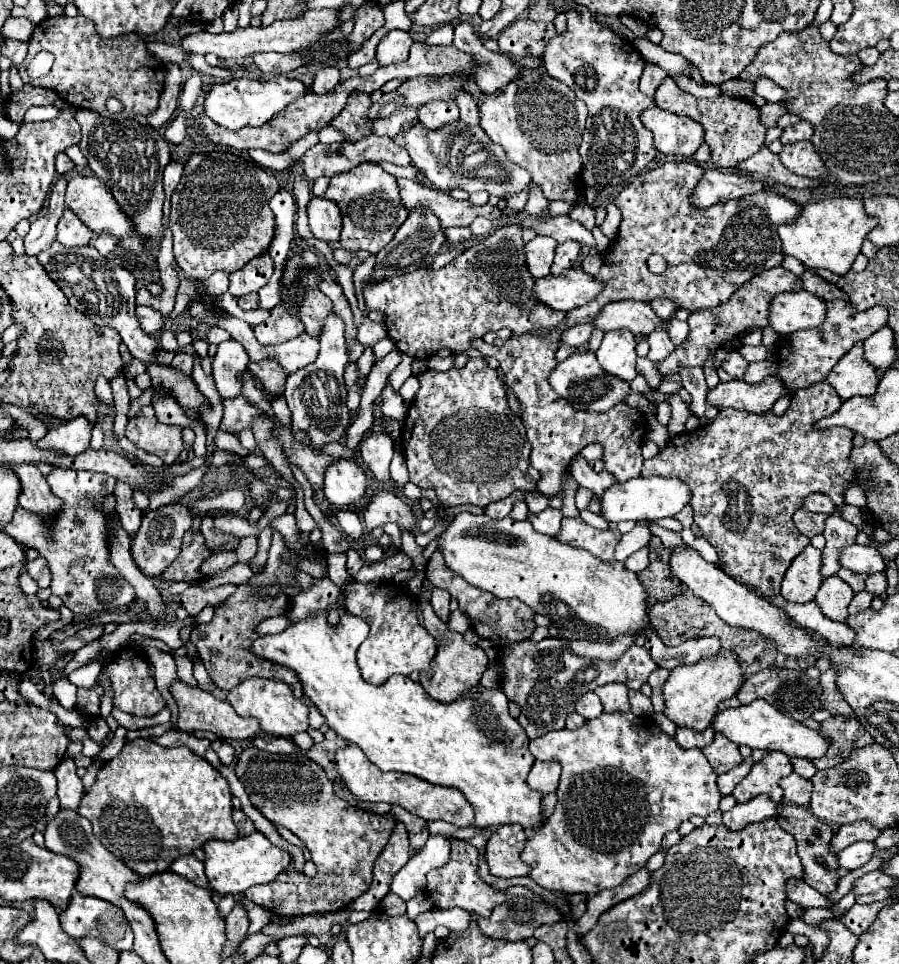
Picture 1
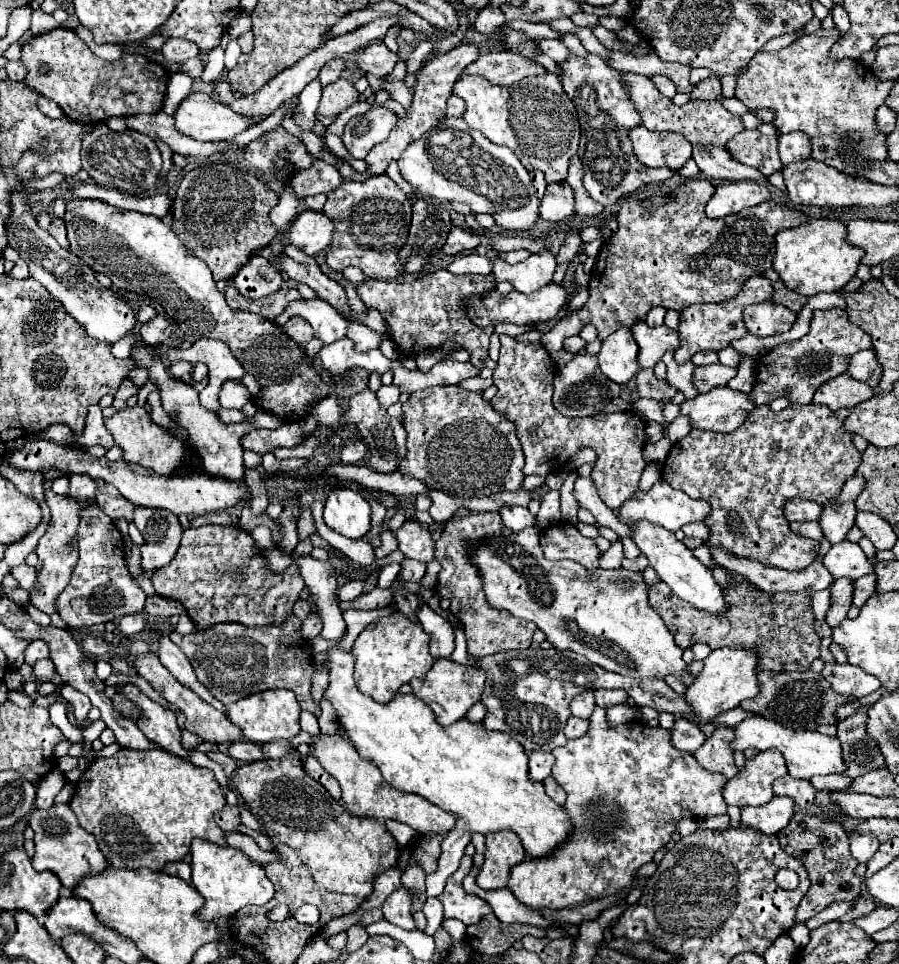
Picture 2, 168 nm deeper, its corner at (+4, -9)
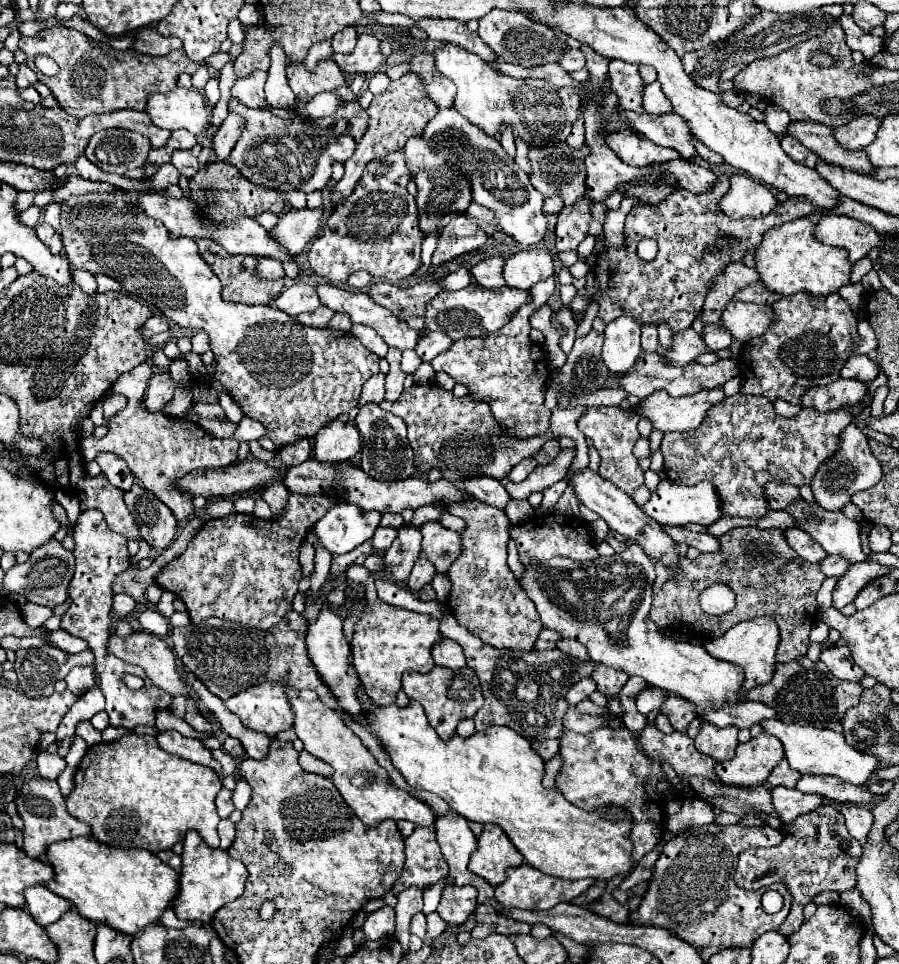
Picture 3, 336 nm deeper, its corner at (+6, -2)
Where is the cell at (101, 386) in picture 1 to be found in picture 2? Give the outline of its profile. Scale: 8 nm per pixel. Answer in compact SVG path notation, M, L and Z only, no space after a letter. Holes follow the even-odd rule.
M95 404L89 408L89 414L87 414L87 422L85 422L85 428L81 434L73 434L73 442L77 446L103 446L105 450L109 450L113 446L113 436L103 428L103 414L101 414L101 408Z

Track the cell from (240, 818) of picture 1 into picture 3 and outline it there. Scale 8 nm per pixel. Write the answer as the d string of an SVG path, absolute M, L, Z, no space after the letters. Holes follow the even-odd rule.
M221 789L219 791L219 795L217 795L217 799L215 799L215 807L217 807L217 815L221 817L221 819L227 819L233 811L235 811L235 805L233 805L233 801L231 801L231 791L229 789Z

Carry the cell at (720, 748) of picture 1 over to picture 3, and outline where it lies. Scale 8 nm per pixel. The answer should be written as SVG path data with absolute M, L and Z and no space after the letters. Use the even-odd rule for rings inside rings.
M703 723L699 735L695 737L695 747L699 753L709 755L717 761L731 761L737 747L737 727L715 727Z

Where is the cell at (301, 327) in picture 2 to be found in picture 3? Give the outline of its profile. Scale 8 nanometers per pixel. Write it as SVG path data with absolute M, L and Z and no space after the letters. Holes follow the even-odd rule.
M321 305L315 313L301 313L301 315L299 315L299 317L295 317L295 319L297 319L301 325L323 329L323 327L327 325L327 321L329 321L333 315L335 315L335 313L333 313L329 307Z

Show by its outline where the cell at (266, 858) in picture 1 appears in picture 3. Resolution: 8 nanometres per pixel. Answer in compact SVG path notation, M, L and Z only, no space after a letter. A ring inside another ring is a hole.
M187 831L183 841L183 869L181 869L181 891L173 903L173 911L179 919L185 921L199 921L199 923L211 923L213 915L231 899L237 899L243 895L247 875L249 871L239 863L237 859L231 859L227 851L223 849L207 849L205 841L199 837L197 831Z

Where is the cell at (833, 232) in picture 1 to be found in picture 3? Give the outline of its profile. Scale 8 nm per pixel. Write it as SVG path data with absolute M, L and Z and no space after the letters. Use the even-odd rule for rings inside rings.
M801 217L767 231L755 255L755 269L759 271L761 281L767 285L767 289L777 291L781 295L793 295L797 291L829 295L849 283L851 263L847 261L847 251L839 251L837 247L827 247L819 243L813 235L813 229L815 223L807 217Z

